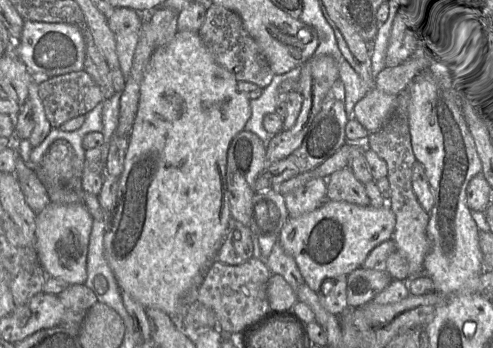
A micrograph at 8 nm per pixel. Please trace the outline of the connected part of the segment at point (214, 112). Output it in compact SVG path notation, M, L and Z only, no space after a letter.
M178 32L169 43L154 50L140 85L139 106L129 137L124 170L119 179L115 206L104 235L105 258L120 289L127 292L145 308L164 311L180 331L183 331L183 319L188 308L185 307L185 294L194 286L200 287L213 262L218 261L218 251L230 228L232 216L226 179L228 148L232 139L245 129L252 114L251 99L238 89L237 83L235 76L217 63L211 51L201 40L199 32Z

